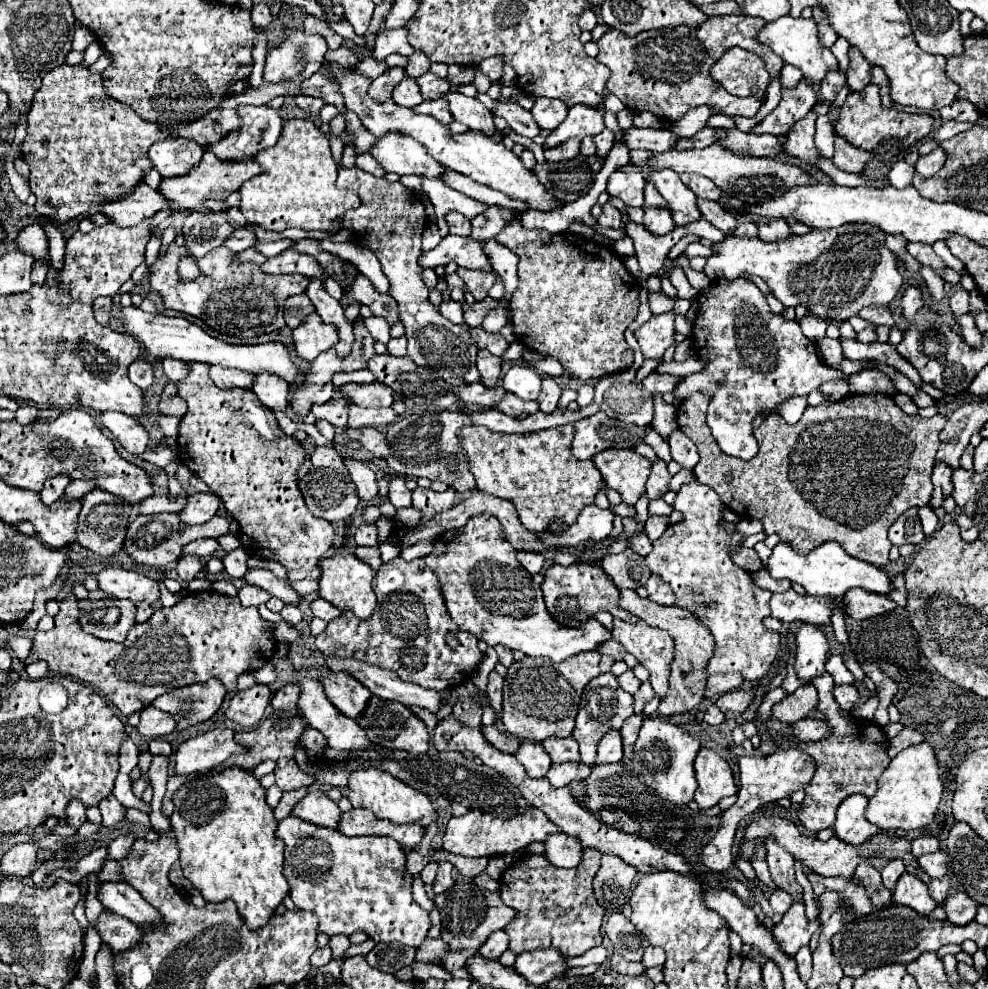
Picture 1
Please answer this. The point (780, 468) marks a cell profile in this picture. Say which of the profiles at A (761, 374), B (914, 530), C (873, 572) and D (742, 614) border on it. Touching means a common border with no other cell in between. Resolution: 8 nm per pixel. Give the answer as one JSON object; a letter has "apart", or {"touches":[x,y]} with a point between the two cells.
{"A":{"touches":[716,441]},"B":{"touches":[894,522]},"C":{"touches":[842,549]},"D":{"touches":[712,489]}}

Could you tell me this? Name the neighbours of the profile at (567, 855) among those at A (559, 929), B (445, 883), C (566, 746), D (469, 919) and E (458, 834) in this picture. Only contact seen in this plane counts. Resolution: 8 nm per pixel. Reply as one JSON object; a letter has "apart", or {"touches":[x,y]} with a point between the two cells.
{"A":{"touches":[564,867]},"B":"apart","C":"apart","D":"apart","E":{"touches":[551,835]}}

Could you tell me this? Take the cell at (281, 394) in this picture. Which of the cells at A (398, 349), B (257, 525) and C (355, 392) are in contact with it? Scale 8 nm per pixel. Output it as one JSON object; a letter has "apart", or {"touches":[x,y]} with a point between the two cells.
{"A":"apart","B":{"touches":[264,404]},"C":"apart"}

